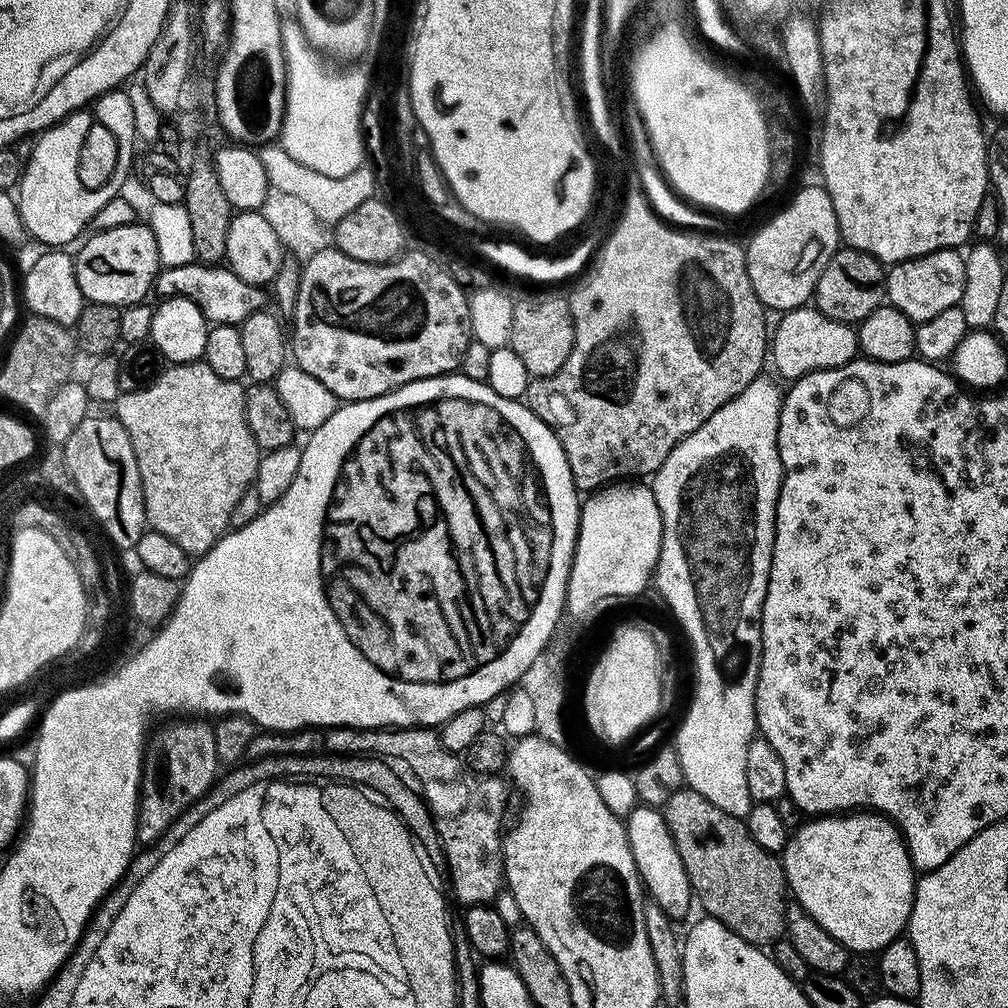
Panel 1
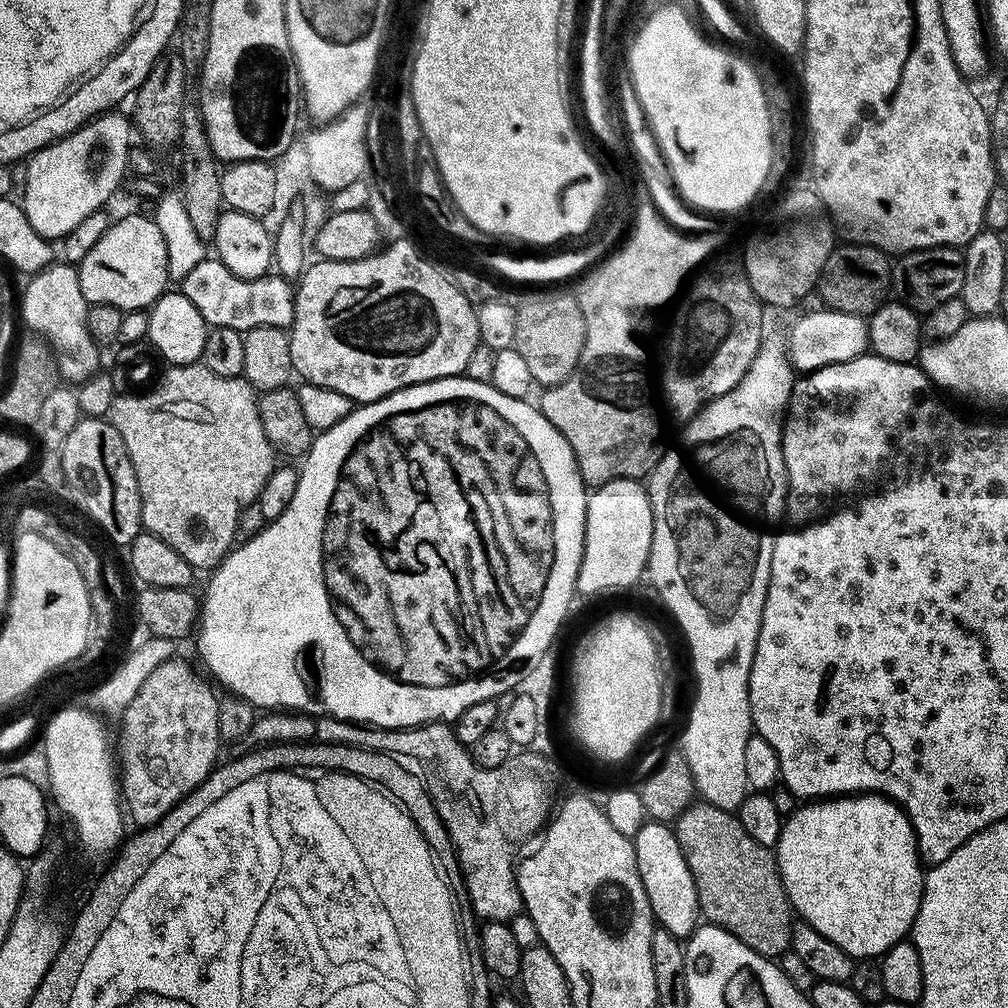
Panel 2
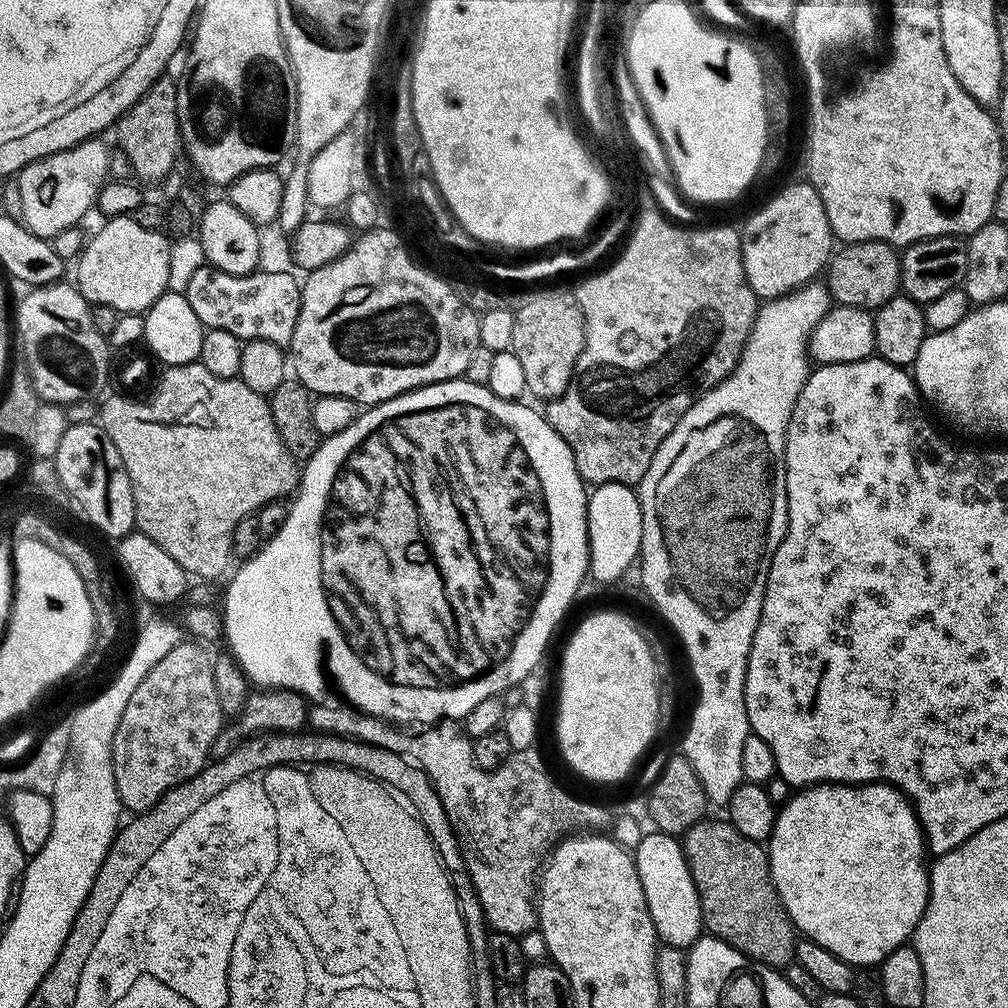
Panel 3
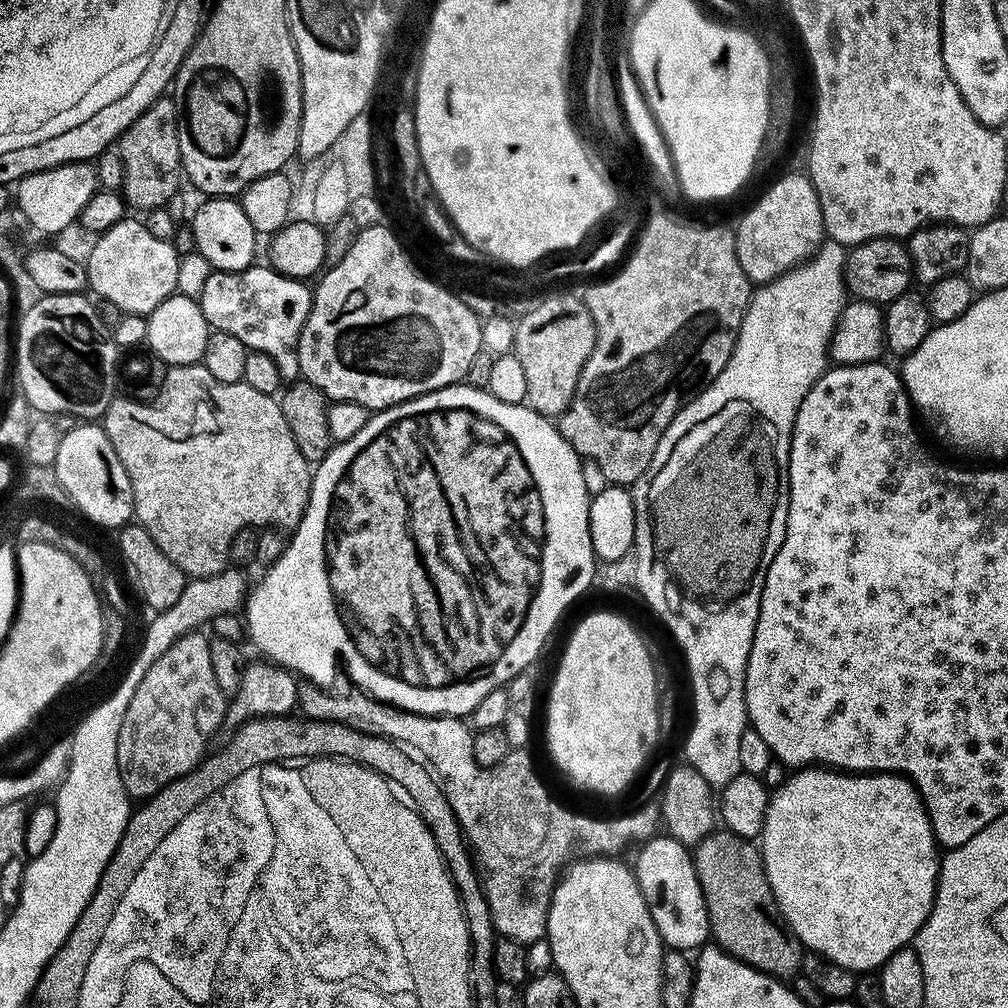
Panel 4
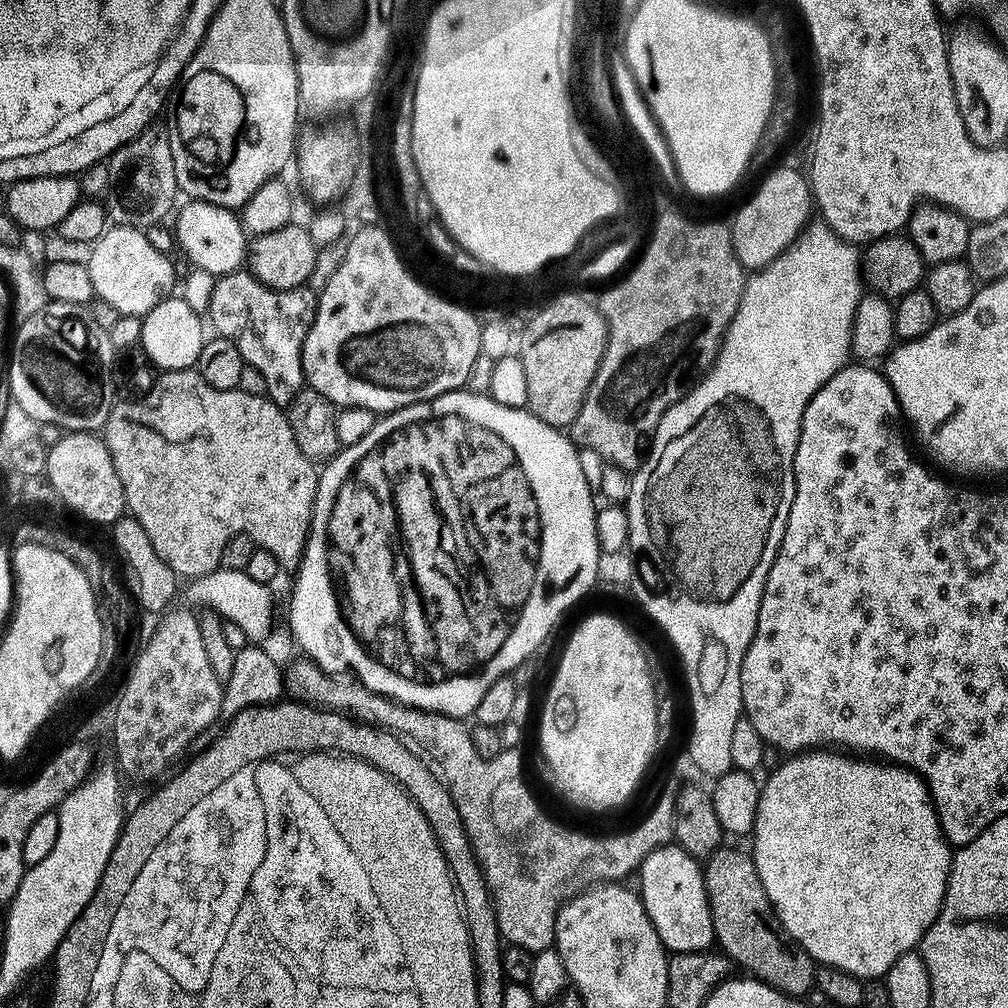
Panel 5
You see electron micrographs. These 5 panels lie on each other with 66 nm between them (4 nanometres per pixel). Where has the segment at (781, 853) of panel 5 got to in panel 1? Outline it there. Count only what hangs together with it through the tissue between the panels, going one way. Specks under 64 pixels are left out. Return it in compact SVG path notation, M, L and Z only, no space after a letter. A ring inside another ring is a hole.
M856 810L851 814L833 814L805 819L800 827L789 835L788 844L782 853L782 863L784 865L784 878L788 882L791 899L799 904L806 914L810 914L810 918L814 918L814 922L818 922L818 926L822 926L822 930L826 930L826 934L838 938L838 942L842 942L842 946L846 946L849 953L879 953L880 949L897 940L901 933L907 929L910 910L916 893L918 873L912 867L912 859L908 853L906 842L903 836L900 835L899 828L887 816L881 816L871 810Z

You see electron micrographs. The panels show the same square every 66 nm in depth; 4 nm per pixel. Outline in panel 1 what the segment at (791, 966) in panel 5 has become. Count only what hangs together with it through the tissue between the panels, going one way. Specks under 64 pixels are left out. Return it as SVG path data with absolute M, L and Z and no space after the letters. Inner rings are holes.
M681 786L662 805L664 821L674 838L678 858L686 866L697 905L722 922L738 938L767 949L768 944L783 941L788 926L790 893L779 855L762 850L750 838L747 823L734 814L726 814L694 789Z

